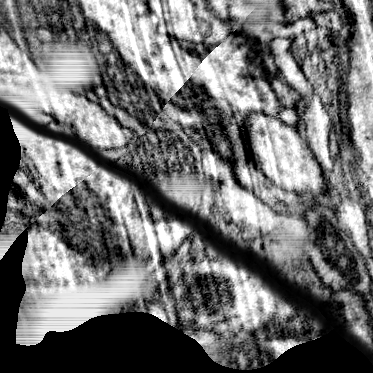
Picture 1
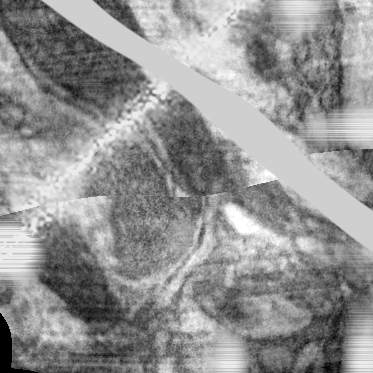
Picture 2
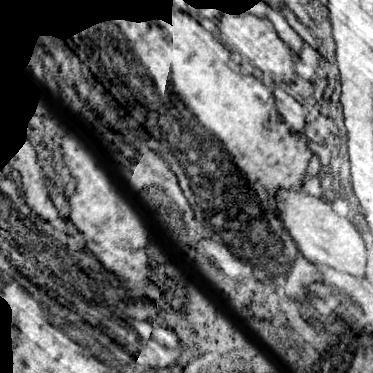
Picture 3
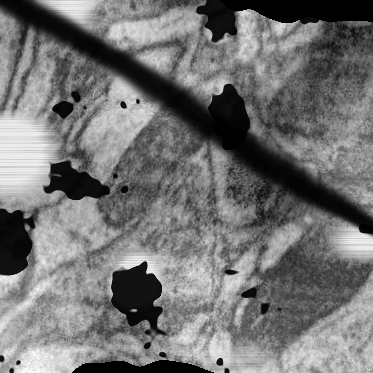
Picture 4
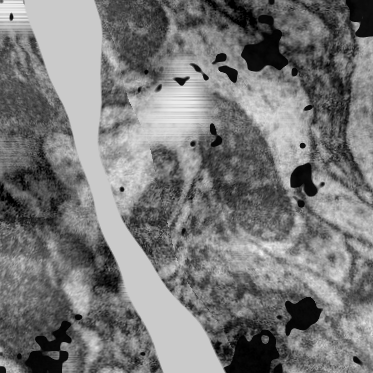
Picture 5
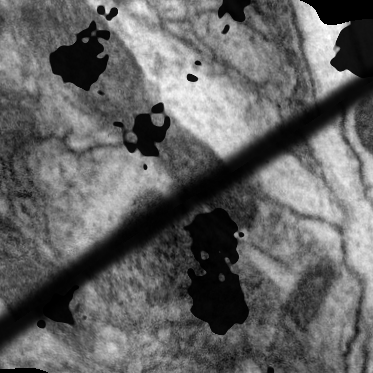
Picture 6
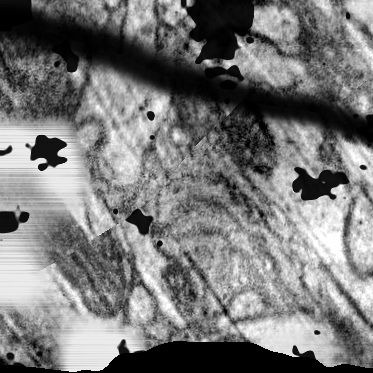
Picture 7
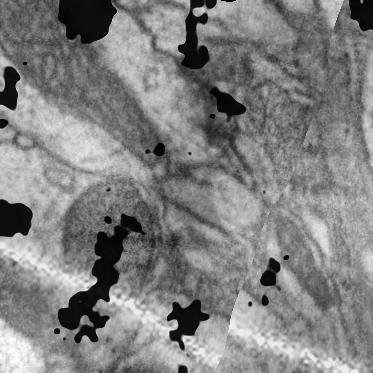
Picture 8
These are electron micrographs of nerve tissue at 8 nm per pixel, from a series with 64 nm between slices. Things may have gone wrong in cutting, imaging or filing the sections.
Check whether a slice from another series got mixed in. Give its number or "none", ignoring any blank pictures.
none

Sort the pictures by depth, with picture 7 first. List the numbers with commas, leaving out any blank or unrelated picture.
7, 4, 5, 6, 3, 2, 1, 8

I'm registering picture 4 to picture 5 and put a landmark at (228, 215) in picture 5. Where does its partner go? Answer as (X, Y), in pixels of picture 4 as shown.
(155, 202)

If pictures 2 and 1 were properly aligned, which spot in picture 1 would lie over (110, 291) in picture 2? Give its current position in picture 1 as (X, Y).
(132, 241)

